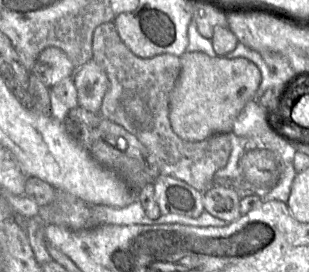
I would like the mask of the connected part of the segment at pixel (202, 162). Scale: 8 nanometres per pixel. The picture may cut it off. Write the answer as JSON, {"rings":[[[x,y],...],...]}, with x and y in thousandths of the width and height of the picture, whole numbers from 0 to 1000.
{"rings":[[[359,77],[307,103],[298,140],[298,217],[343,265],[353,298],[324,393],[324,423],[385,456],[453,515],[476,544],[515,640],[570,651],[641,702],[667,706],[696,673],[699,632],[728,614],[738,596],[748,563],[744,496],[741,489],[706,489],[654,518],[615,522],[563,485],[547,441],[547,375],[586,254],[583,210],[557,199],[521,199],[492,213],[440,206],[395,154]]]}

